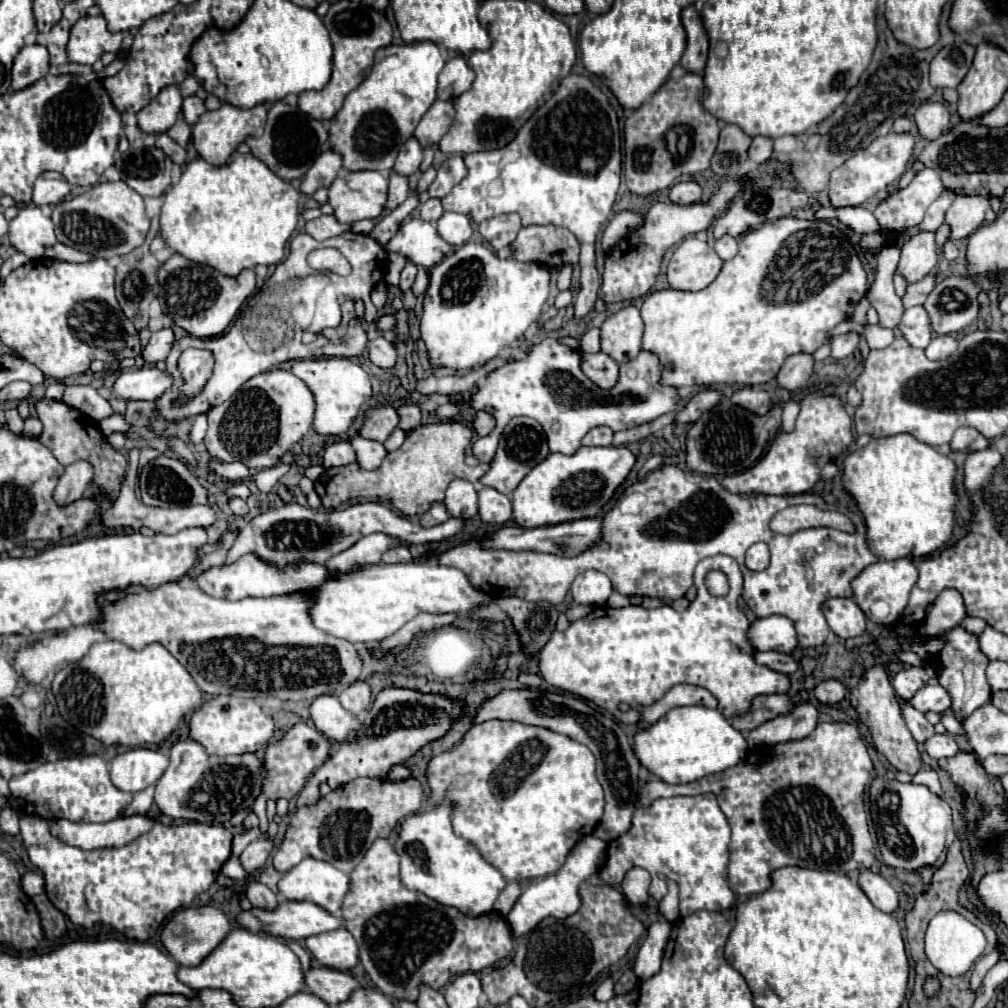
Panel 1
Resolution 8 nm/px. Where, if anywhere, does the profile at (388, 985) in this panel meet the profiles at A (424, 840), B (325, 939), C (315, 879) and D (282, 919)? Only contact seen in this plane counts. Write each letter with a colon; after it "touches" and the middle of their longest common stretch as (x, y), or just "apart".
A: touches (427, 895)
B: touches (355, 941)
C: touches (346, 893)
D: touches (344, 918)

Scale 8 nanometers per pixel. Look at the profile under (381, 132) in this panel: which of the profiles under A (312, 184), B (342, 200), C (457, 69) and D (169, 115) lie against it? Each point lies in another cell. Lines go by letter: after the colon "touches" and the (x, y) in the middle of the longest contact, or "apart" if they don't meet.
A: touches (339, 153)
B: touches (366, 169)
C: touches (438, 77)
D: apart

